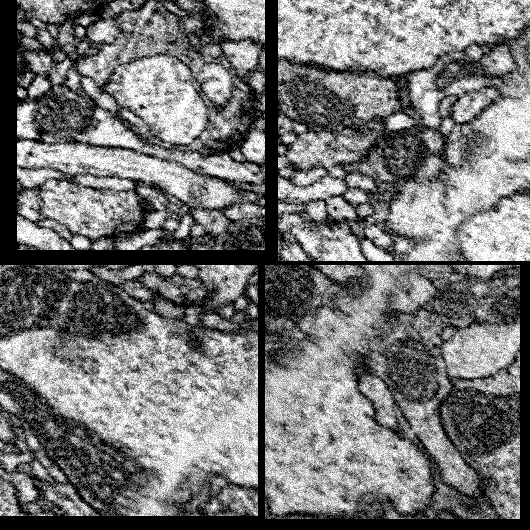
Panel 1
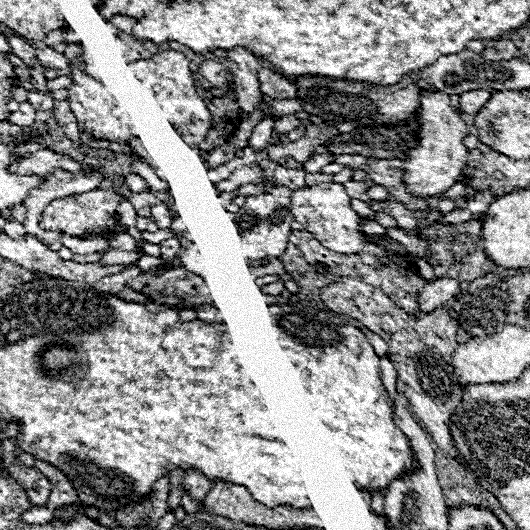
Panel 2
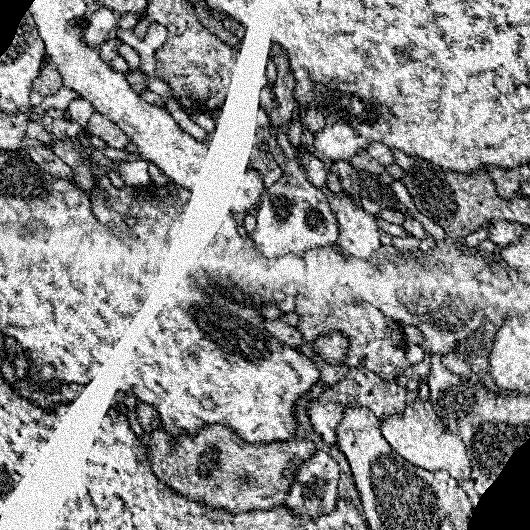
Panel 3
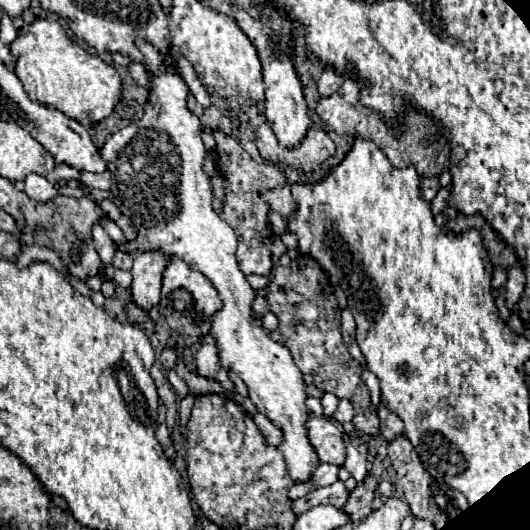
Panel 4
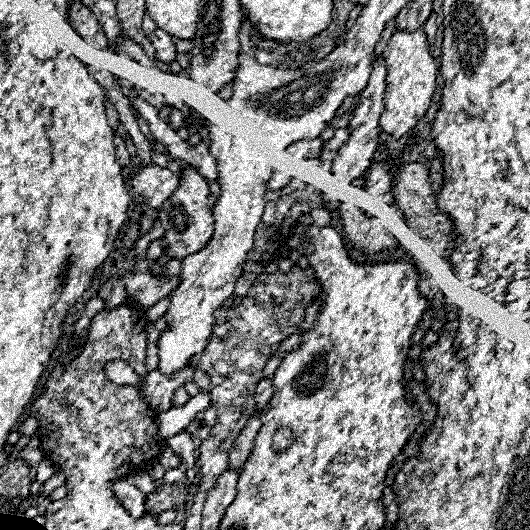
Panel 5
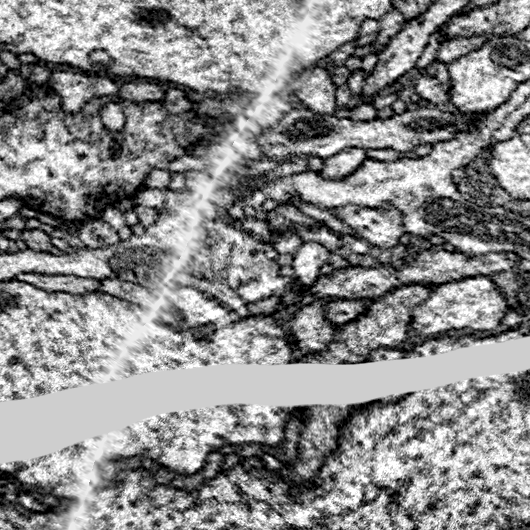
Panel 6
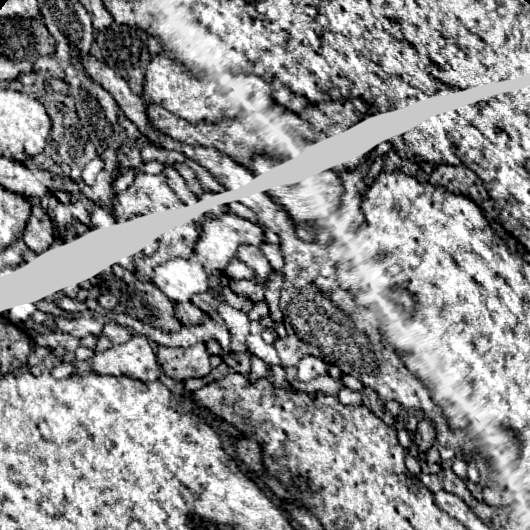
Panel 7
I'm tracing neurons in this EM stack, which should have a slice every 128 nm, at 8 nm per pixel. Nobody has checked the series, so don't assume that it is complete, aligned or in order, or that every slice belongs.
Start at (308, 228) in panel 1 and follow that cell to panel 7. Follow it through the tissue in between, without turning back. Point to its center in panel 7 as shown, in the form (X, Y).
(135, 358)

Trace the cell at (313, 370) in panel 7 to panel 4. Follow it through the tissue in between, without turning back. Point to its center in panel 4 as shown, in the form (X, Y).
(271, 430)

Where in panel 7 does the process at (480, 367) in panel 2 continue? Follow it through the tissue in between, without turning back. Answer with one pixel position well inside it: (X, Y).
(196, 100)

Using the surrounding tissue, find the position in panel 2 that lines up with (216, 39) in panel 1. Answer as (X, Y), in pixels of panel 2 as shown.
(208, 35)

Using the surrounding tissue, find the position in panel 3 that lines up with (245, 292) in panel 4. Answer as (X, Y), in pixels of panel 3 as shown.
(274, 248)

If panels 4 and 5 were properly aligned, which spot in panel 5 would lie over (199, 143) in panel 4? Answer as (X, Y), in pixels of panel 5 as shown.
(324, 126)

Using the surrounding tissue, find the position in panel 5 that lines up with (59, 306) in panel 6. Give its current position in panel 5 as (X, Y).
(250, 499)

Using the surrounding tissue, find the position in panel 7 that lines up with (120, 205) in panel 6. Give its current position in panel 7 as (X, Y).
(347, 407)

